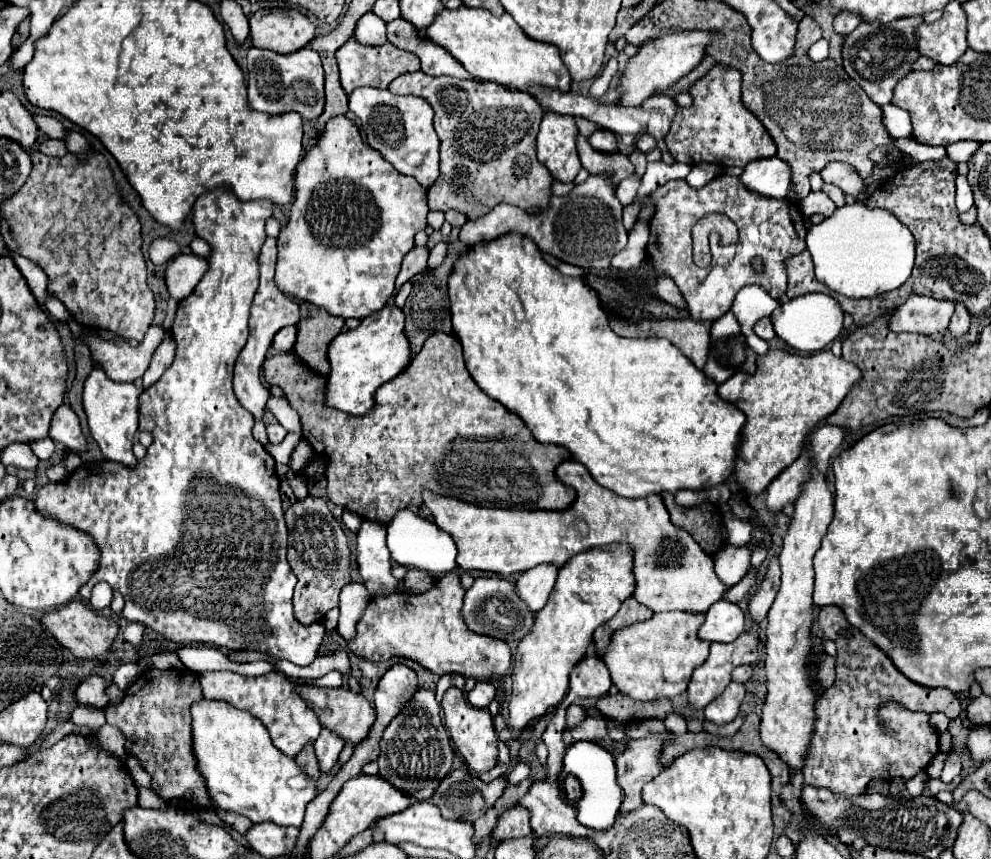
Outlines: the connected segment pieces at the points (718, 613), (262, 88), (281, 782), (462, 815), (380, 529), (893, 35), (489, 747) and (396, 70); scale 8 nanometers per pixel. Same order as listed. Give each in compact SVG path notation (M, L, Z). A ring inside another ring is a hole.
M717 601L717 605L709 607L707 619L699 629L699 637L705 641L731 643L745 631L747 623L743 609L729 601Z
M249 47L247 51L249 67L249 107L253 111L263 111L271 115L297 111L303 119L315 119L323 113L325 93L323 93L323 67L319 53L303 47L295 53L281 55L267 49Z
M201 699L191 705L191 717L193 717L193 755L197 761L197 771L205 779L205 787L211 799L211 805L217 813L239 813L249 817L253 823L271 821L277 825L293 825L301 827L305 807L315 797L315 783L307 781L305 773L297 767L295 759L281 753L263 723L253 717L251 713L245 713L241 709L235 709L227 701L211 701Z
M453 769L445 779L441 779L441 783L437 785L435 793L431 795L431 803L439 807L441 815L445 819L453 819L453 821L473 821L477 819L479 815L483 815L489 807L495 805L495 801L503 795L503 789L507 785L507 777L499 777L499 779L493 779L489 783L481 781L479 777L475 777L473 773L469 771L463 771L463 769Z
M365 519L357 533L357 569L371 595L403 591L403 581L391 575L385 525Z
M907 17L891 21L889 25L861 23L853 33L845 37L843 43L843 67L853 77L873 101L887 105L893 101L893 87L913 71L915 59L921 55L917 47L917 29L923 17Z
M449 687L445 691L443 701L441 701L441 709L443 709L445 727L451 735L451 741L455 745L457 753L469 765L469 769L477 771L477 773L493 769L497 763L497 731L493 727L491 713L487 709L473 709L473 705L469 705L465 693L457 687Z
M351 37L345 45L341 45L335 53L337 63L339 63L339 71L341 71L341 85L345 89L347 95L353 93L353 89L357 87L379 87L379 89L387 89L389 83L401 75L401 73L409 73L409 71L419 71L421 69L421 61L413 55L407 53L399 47L395 47L393 43L383 43L379 47L369 47L369 45L361 45L355 37Z

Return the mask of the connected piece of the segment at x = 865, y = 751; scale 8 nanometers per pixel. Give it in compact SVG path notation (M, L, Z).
M837 605L821 607L817 613L817 625L825 637L837 645L837 677L835 683L815 701L815 727L811 735L813 741L809 743L803 765L805 783L829 787L843 795L855 795L865 791L867 783L875 777L887 781L895 777L903 777L905 781L911 779L927 767L929 757L905 757L905 751L897 751L891 737L877 723L877 705L891 699L915 711L941 711L949 719L955 719L961 713L961 701L949 689L931 689L907 679L877 645L873 645L857 627L845 619L845 613Z

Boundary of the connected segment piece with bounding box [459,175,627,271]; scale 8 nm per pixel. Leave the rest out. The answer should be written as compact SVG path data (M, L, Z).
M589 175L589 179L581 185L575 185L569 195L551 197L549 207L535 217L513 205L497 205L489 217L467 221L459 231L459 239L465 247L475 247L509 233L521 233L523 237L533 239L541 251L553 255L555 259L595 271L609 269L611 259L627 245L623 205L615 197L615 187L607 181L605 175Z

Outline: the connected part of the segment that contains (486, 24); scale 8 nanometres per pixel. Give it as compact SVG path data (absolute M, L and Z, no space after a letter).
M445 9L427 29L427 37L447 49L475 79L495 81L523 93L529 93L529 87L535 85L559 89L563 93L571 89L571 75L561 59L559 49L551 43L539 43L535 39L529 39L521 31L521 27L517 27L513 17L509 17L509 13L495 17L487 9Z

